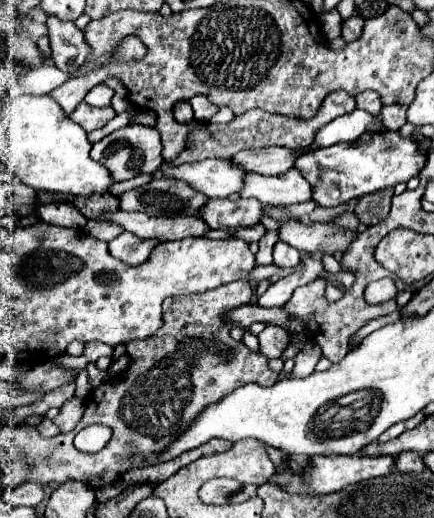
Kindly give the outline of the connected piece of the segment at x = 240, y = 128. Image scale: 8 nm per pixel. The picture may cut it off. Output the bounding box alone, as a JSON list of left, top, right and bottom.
[170,90,356,166]

